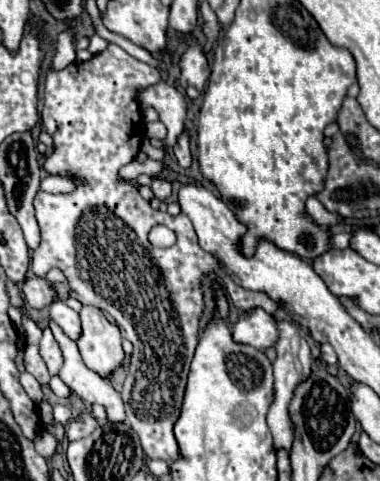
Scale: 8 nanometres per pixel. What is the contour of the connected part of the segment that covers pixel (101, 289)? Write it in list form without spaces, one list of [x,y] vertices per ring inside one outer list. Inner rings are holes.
[[[108,45],[88,63],[74,63],[64,67],[64,71],[56,71],[54,67],[46,71],[42,125],[54,141],[54,151],[46,155],[44,171],[48,171],[50,175],[72,177],[76,189],[72,193],[54,195],[40,191],[36,195],[34,209],[42,233],[42,243],[32,253],[30,267],[38,277],[46,277],[52,267],[58,267],[68,279],[70,297],[78,299],[82,305],[94,305],[110,313],[116,319],[122,337],[132,341],[134,351],[130,357],[130,369],[120,391],[126,407],[126,421],[140,435],[146,457],[172,463],[180,459],[172,427],[180,417],[180,407],[184,403],[186,379],[200,335],[198,325],[204,313],[202,279],[208,275],[218,279],[224,285],[224,293],[230,305],[236,309],[248,311],[254,307],[262,307],[264,311],[274,315],[280,305],[268,299],[268,295],[264,295],[262,291],[248,291],[232,283],[232,279],[228,279],[228,275],[224,275],[224,271],[216,267],[216,259],[212,259],[212,255],[208,255],[208,251],[198,245],[194,227],[184,213],[176,217],[168,213],[156,213],[150,203],[140,197],[138,187],[120,177],[120,167],[136,159],[144,139],[144,121],[138,97],[146,87],[152,87],[160,81],[162,77],[156,67],[130,57],[118,45]],[[154,225],[166,225],[168,229],[172,229],[178,237],[176,245],[168,249],[154,247],[148,241],[150,227]]]

